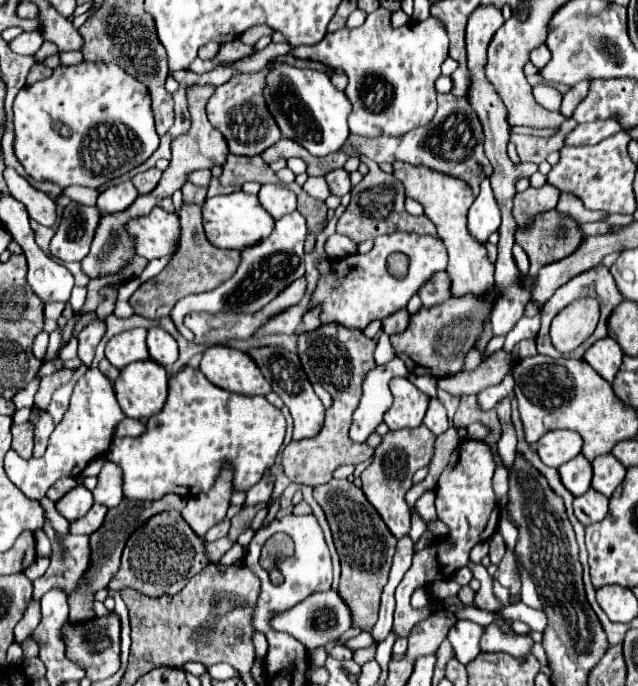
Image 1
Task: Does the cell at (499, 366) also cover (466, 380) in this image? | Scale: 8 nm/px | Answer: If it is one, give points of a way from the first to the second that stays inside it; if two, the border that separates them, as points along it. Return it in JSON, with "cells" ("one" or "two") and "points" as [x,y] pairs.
{"cells":"one","points":[[484,381]]}

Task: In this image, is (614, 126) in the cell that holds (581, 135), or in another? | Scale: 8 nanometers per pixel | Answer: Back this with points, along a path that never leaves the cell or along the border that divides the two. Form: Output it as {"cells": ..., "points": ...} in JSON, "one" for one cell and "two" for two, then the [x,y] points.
{"cells":"one","points":[[605,130]]}

